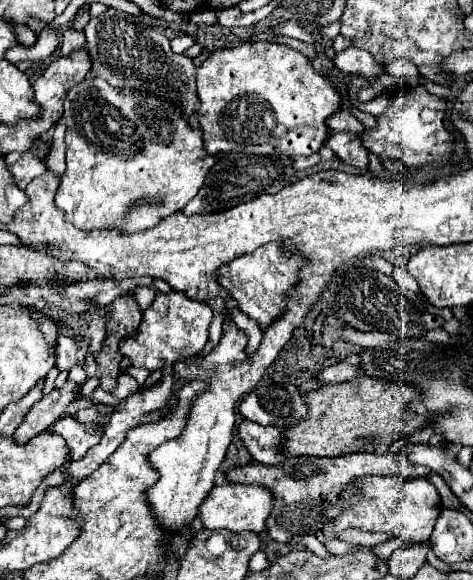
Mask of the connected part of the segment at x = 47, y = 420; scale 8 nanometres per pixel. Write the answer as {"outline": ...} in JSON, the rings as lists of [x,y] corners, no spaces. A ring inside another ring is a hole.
{"outline":[[[68,381],[60,391],[52,391],[48,397],[42,397],[36,405],[32,405],[26,419],[16,429],[16,441],[26,443],[34,435],[38,435],[46,427],[50,427],[66,411],[66,407],[72,403],[74,387],[76,385],[72,381]]]}

